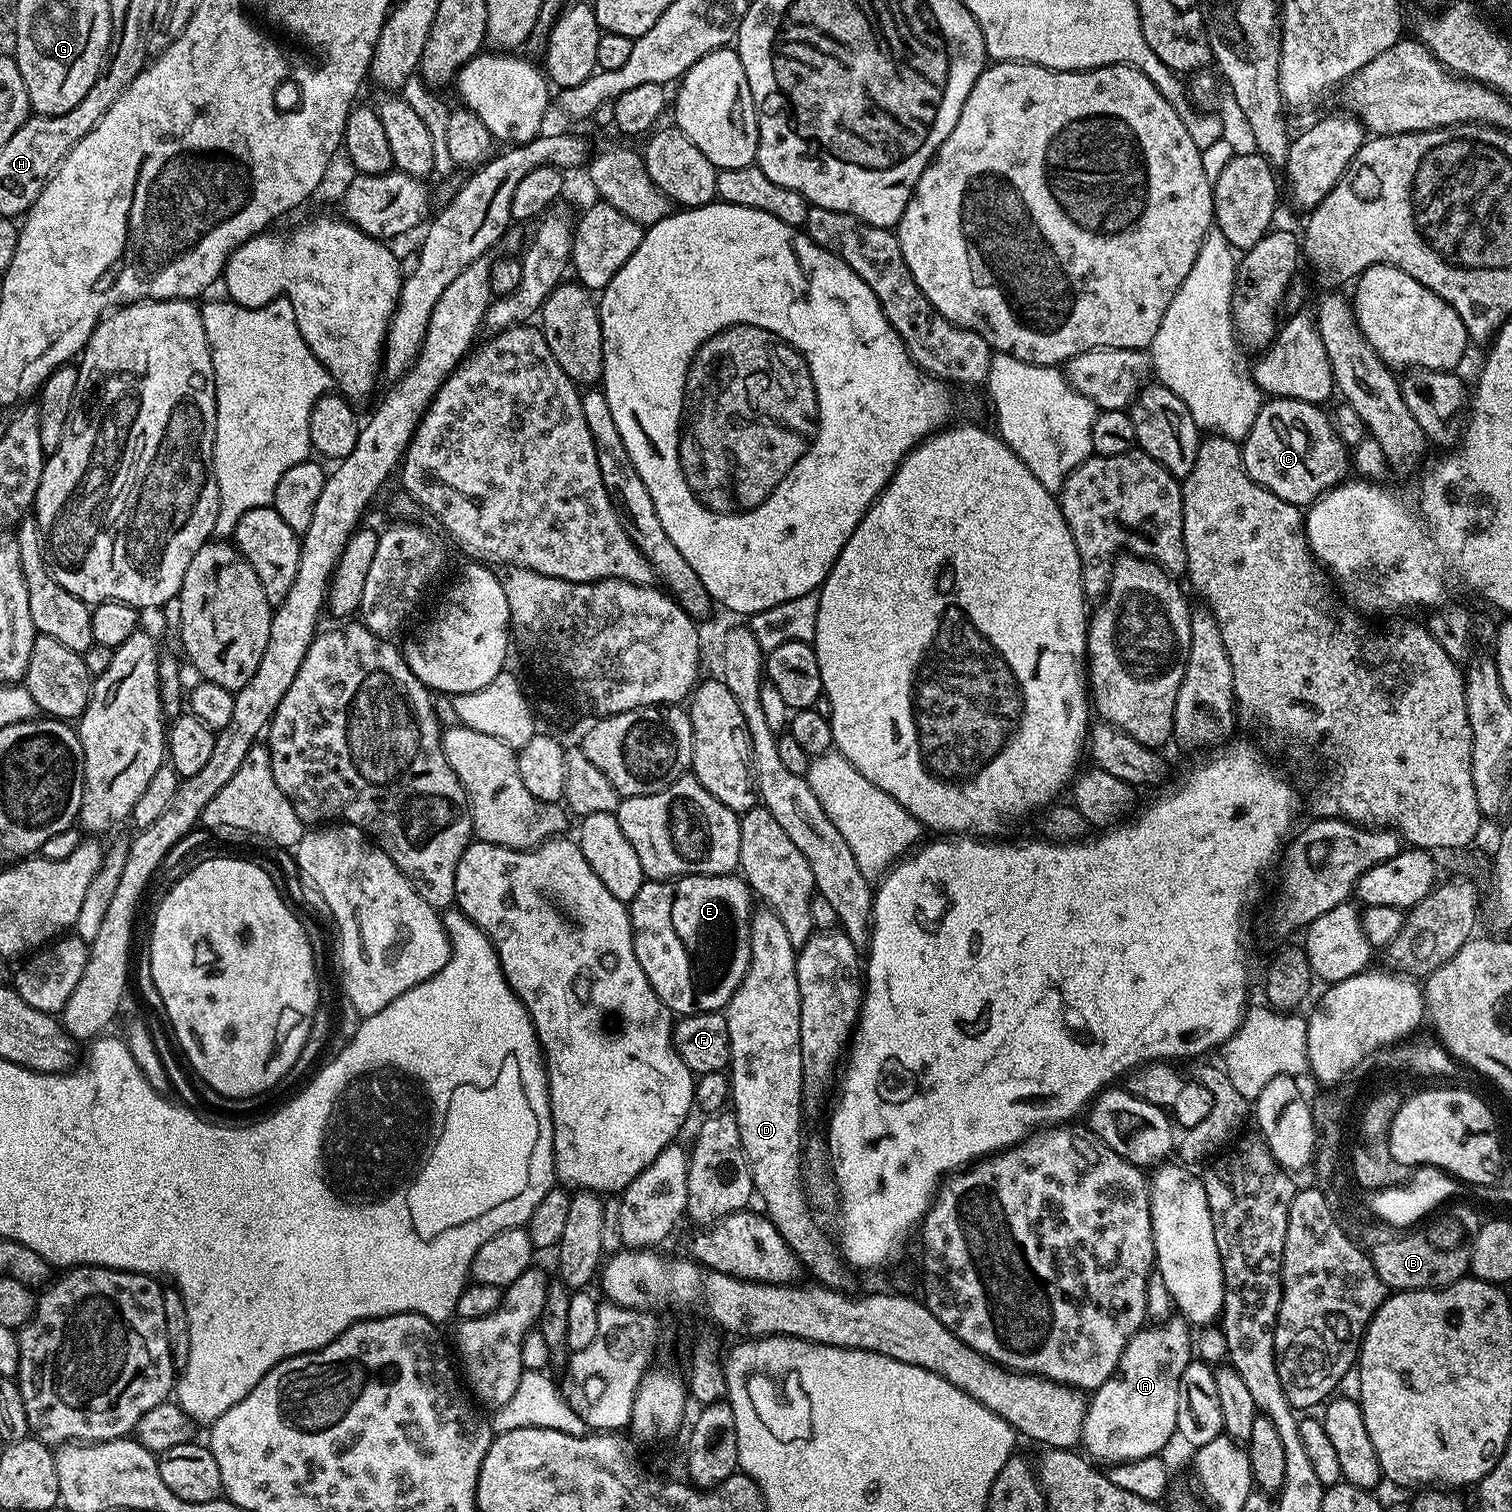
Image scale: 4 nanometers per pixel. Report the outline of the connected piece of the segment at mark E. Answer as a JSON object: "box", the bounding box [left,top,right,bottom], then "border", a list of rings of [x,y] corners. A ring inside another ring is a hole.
{"box":[630,874,754,1016],"border":[[[736,874],[726,876],[678,876],[675,880],[645,879],[644,885],[638,890],[638,894],[630,901],[634,954],[638,954],[638,966],[642,966],[642,974],[646,974],[650,986],[654,986],[658,998],[667,1006],[669,1012],[680,1016],[692,1016],[695,1012],[719,1012],[727,1009],[730,998],[734,998],[734,990],[738,990],[738,986],[750,966],[750,926],[752,925],[752,913],[754,911],[752,900],[754,901],[754,893],[748,887],[747,880]]]}

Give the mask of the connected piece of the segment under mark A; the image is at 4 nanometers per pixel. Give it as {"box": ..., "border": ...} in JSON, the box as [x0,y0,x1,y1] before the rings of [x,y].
{"box":[1082,1318,1194,1466],"border":[[[1183,1318],[1141,1328],[1122,1350],[1118,1374],[1091,1393],[1084,1415],[1082,1448],[1097,1465],[1115,1466],[1154,1456],[1163,1453],[1172,1436],[1174,1440],[1178,1382],[1182,1370],[1194,1360],[1194,1336],[1188,1331],[1190,1325]]]}

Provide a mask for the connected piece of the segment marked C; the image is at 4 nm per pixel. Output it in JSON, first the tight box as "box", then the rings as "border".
{"box":[1242,398,1350,506],"border":[[[1272,398],[1263,404],[1258,418],[1254,418],[1254,426],[1250,426],[1250,434],[1242,441],[1244,469],[1250,478],[1269,488],[1278,498],[1297,506],[1311,505],[1324,492],[1341,483],[1350,472],[1350,448],[1340,441],[1331,415],[1324,410],[1319,404],[1283,398]]]}

